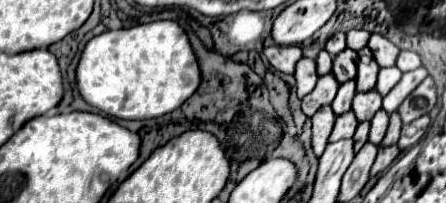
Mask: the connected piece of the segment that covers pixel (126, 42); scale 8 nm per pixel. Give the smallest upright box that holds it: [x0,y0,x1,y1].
[78,21,200,119]

